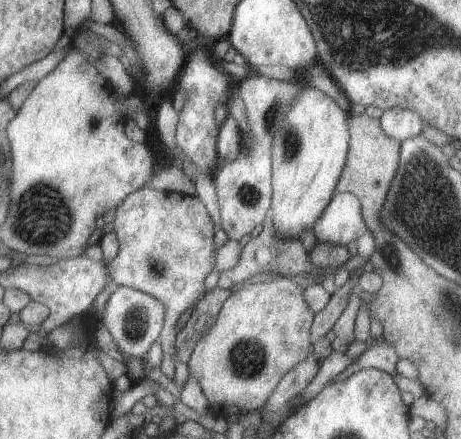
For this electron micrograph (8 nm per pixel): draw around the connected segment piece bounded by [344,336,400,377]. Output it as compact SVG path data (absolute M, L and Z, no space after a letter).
M372 336L371 339L372 341L368 341L368 349L345 369L347 377L369 367L398 377L400 374L396 371L396 366L399 357L394 348L382 336Z

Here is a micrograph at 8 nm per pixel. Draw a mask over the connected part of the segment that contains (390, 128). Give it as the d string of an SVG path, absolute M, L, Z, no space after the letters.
M392 108L384 111L379 122L382 131L387 136L400 142L420 135L424 127L422 120L405 108Z

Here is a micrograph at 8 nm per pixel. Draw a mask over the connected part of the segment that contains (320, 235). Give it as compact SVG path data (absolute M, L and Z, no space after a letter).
M350 192L335 193L313 227L318 242L346 246L366 230L360 200Z

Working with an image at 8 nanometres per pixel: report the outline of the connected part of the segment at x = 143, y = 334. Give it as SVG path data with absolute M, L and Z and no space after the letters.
M114 287L114 293L108 300L103 320L96 324L103 334L112 338L119 351L132 357L144 357L152 344L159 340L165 318L164 306L160 300L131 287Z

